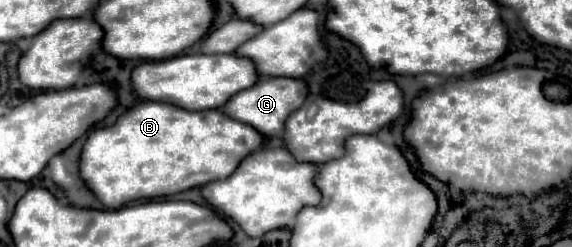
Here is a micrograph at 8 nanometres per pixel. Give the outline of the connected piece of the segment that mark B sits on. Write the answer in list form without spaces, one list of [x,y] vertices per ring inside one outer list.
[[[147,100],[133,106],[113,126],[95,128],[89,134],[81,154],[81,176],[107,208],[121,208],[139,198],[173,196],[189,188],[205,186],[207,182],[227,178],[227,174],[233,174],[235,166],[239,166],[243,158],[263,146],[263,136],[253,126],[235,122],[231,116],[223,114],[223,110],[185,110],[167,102]]]

